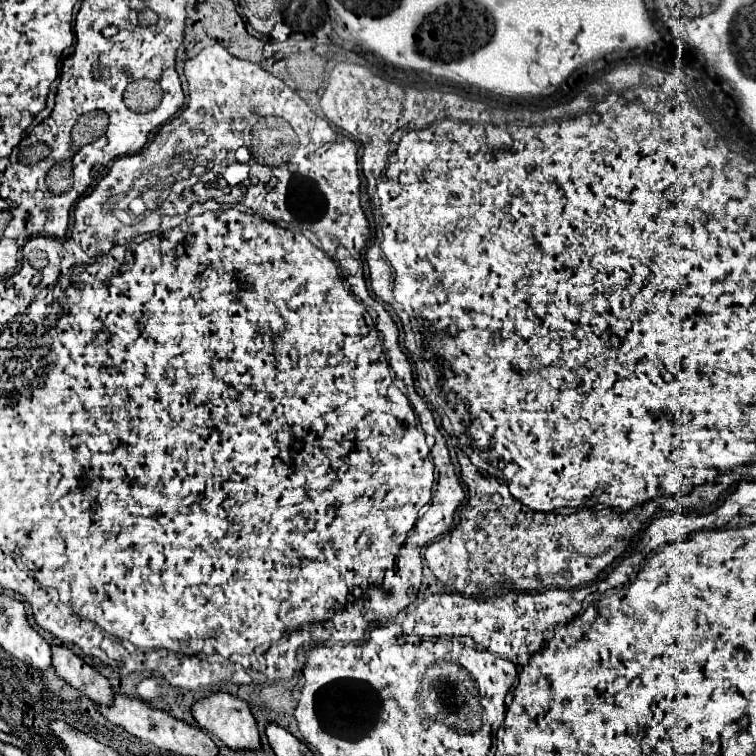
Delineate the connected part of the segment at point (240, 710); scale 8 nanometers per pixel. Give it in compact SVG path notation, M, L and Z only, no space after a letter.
M217 691L217 693L211 693L203 699L199 699L199 701L193 701L191 715L203 731L219 737L231 749L235 749L235 751L239 751L239 749L251 749L251 751L259 749L259 733L257 733L255 717L251 715L249 705L245 701L233 697L231 693Z

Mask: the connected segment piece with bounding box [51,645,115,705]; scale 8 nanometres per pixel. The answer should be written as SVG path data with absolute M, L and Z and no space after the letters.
M53 645L51 647L51 663L53 663L53 669L57 671L57 675L65 683L83 691L93 703L109 705L113 701L115 691L111 689L109 679L105 679L101 673L97 673L91 665L87 665L71 649Z

